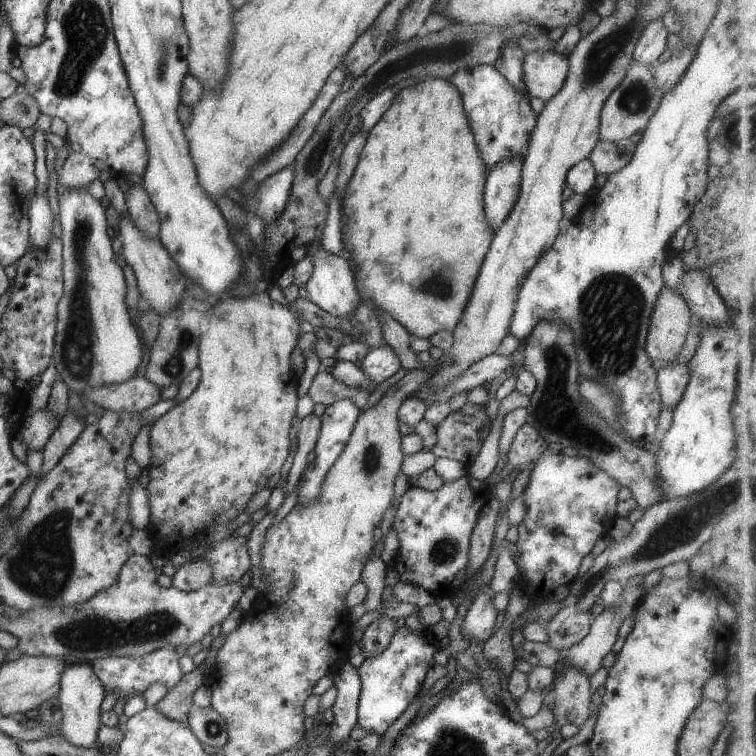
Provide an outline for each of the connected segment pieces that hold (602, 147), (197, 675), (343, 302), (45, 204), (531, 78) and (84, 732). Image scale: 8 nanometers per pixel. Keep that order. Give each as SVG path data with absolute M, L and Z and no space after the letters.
M639 130L633 138L621 139L617 142L598 140L588 154L594 171L609 175L619 168L623 168L631 160L631 154L633 154L635 144L639 142L641 134L643 134L643 130Z
M195 667L191 672L182 674L181 680L165 693L165 696L152 706L165 718L183 722L187 725L187 712L192 705L192 696L204 684L206 673Z
M320 244L317 248L306 249L307 256L311 258L311 264L314 264L314 270L311 270L309 280L305 283L307 294L313 304L316 304L323 312L329 316L348 317L355 312L361 300L357 290L355 290L354 273L347 260L337 255L327 254Z
M45 192L32 194L27 214L29 218L27 248L35 246L37 250L41 250L47 246L47 242L51 238L51 224L53 222L49 200Z
M531 50L523 56L523 84L529 97L547 101L562 86L568 57L553 50Z
M79 662L68 664L61 672L59 678L59 710L61 710L60 736L65 738L71 746L77 748L89 748L97 746L97 729L100 726L99 704L103 700L103 684L92 670L89 664Z

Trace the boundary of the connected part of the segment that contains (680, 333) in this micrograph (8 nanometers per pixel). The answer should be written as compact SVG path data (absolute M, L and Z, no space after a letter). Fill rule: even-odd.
M664 283L651 312L645 354L659 362L675 361L675 356L685 342L691 316L691 310L683 297Z

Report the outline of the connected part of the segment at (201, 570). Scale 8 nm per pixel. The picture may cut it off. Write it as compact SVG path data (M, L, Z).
M196 557L187 560L171 577L172 586L180 591L194 591L203 588L203 586L211 585L211 568L209 562Z

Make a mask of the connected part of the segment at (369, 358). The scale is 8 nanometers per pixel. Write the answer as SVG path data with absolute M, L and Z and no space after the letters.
M387 343L367 351L361 360L361 372L376 385L395 374L399 367L399 358Z

